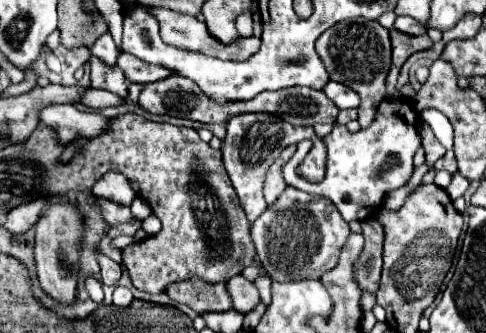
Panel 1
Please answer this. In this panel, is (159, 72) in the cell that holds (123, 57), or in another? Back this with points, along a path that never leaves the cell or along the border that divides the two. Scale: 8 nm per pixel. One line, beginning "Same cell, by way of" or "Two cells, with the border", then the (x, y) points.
Same cell, by way of (136, 76), (154, 75)

